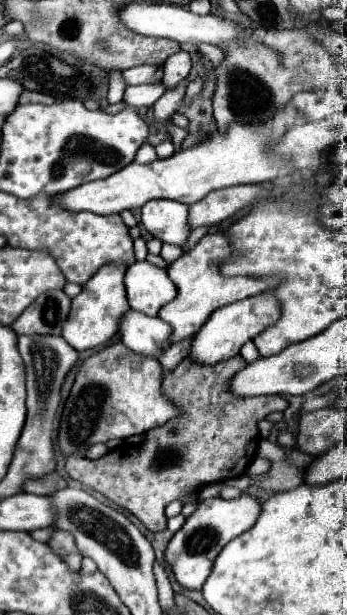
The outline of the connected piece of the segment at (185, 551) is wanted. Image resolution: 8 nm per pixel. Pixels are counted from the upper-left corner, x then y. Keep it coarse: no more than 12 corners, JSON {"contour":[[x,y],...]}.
{"contour":[[253,496],[201,500],[165,562],[201,590],[217,554],[257,522]]}

